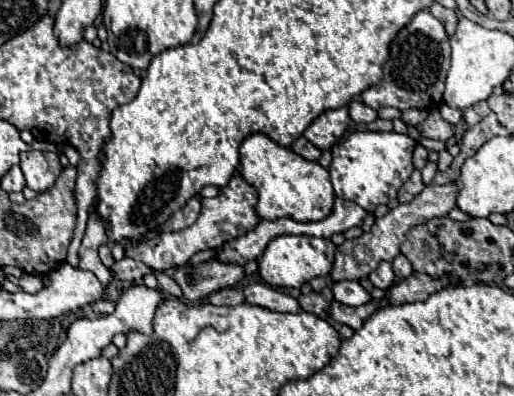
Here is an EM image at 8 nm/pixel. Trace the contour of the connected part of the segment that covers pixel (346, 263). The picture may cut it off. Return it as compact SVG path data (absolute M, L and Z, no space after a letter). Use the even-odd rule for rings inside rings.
M456 183L426 185L424 191L420 195L416 195L412 201L400 203L388 215L376 219L374 225L372 225L372 231L364 233L358 239L344 241L336 251L336 263L334 263L334 269L330 273L332 281L334 283L346 281L346 279L348 281L360 281L360 279L368 277L370 271L374 271L380 261L392 261L400 253L400 245L402 245L404 237L408 235L408 231L412 227L428 221L428 219L446 217L456 207L456 195L458 195L458 185Z

